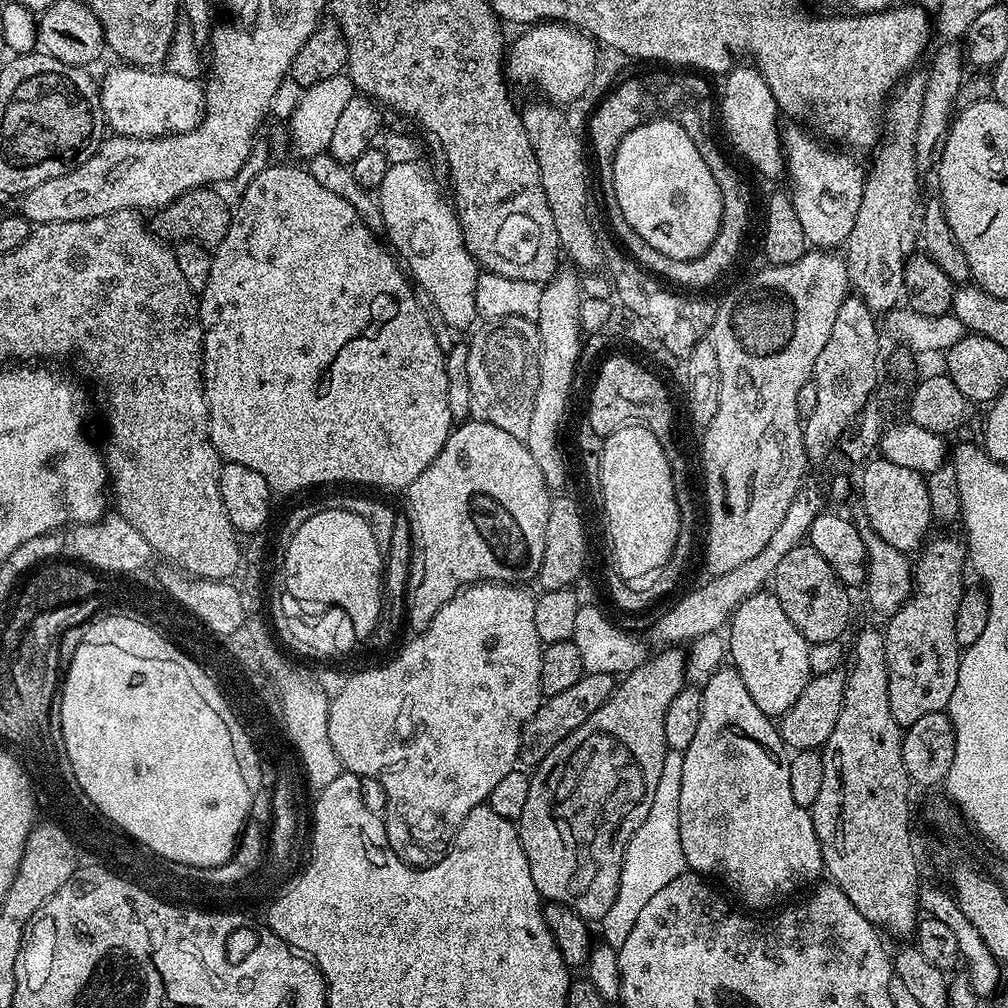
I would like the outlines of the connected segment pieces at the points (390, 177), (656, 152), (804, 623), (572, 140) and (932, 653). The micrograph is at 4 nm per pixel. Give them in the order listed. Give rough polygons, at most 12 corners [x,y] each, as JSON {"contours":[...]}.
{"contours":[[[416,162],[388,165],[383,231],[448,327],[478,320],[481,269]],[[645,119],[613,164],[622,218],[693,260],[724,199],[676,119]],[[807,543],[774,594],[809,645],[840,640],[849,589]],[[563,107],[522,112],[561,253],[593,270],[586,144]],[[959,535],[915,557],[912,592],[882,632],[901,729],[945,711],[962,649]]]}

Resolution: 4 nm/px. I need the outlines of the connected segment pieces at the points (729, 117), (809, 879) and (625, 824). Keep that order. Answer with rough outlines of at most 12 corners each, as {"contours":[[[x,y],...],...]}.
{"contours":[[[754,66],[723,77],[718,116],[764,176],[786,172],[781,113]],[[721,666],[683,749],[684,863],[768,908],[824,872],[790,752]],[[649,655],[530,776],[518,831],[545,901],[614,906],[686,687]]]}

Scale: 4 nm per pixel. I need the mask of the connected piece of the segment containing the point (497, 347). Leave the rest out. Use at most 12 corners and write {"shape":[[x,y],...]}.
{"shape":[[507,316],[467,341],[471,419],[527,441],[540,335]]}

